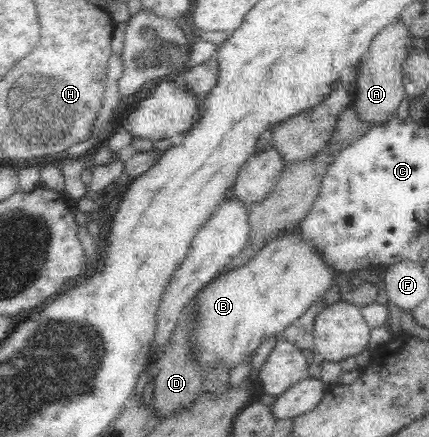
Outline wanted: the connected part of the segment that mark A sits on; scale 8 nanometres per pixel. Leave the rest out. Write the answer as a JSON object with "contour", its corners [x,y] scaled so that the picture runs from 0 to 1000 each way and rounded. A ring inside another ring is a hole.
{"contour":[[[923,46],[904,55],[867,89],[858,124],[844,133],[844,146],[830,158],[828,229],[821,240],[834,268],[855,284],[900,281],[925,265],[923,252],[944,217],[937,153],[958,112],[951,103],[958,87],[951,57],[942,55],[942,48]]]}

